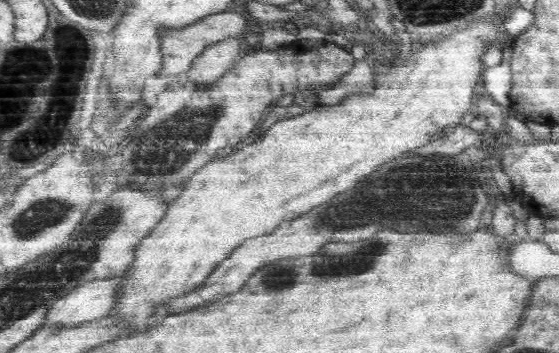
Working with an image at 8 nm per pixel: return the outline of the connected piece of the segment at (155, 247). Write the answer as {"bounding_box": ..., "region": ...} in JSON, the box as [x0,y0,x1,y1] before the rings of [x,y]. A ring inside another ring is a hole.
{"bounding_box":[109,16,505,330],"region":[[[493,16],[479,17],[478,19],[471,19],[464,22],[461,26],[453,27],[447,32],[441,31],[434,34],[430,38],[423,39],[421,48],[417,50],[411,50],[407,56],[403,54],[395,53],[395,56],[391,56],[387,60],[386,65],[373,65],[372,72],[373,78],[371,78],[371,90],[355,90],[355,92],[349,92],[345,94],[337,104],[315,104],[314,107],[310,107],[310,110],[303,111],[303,114],[299,114],[297,118],[282,118],[277,122],[271,123],[264,131],[256,131],[251,138],[245,141],[245,144],[241,143],[234,148],[234,151],[227,156],[218,156],[217,154],[206,162],[203,166],[200,166],[192,175],[191,178],[185,182],[185,188],[181,195],[172,201],[172,208],[168,211],[168,214],[161,222],[153,229],[153,232],[143,238],[139,249],[135,252],[135,260],[130,272],[126,273],[127,288],[119,300],[119,306],[117,310],[113,310],[109,316],[128,316],[128,318],[134,318],[138,320],[137,328],[142,330],[141,326],[145,324],[147,326],[147,316],[150,312],[165,298],[171,295],[178,295],[185,289],[190,289],[195,285],[198,285],[205,277],[206,274],[218,263],[225,255],[228,255],[233,251],[243,240],[255,235],[264,235],[270,233],[281,221],[292,219],[301,214],[305,214],[314,208],[315,206],[322,205],[323,202],[334,198],[337,192],[343,192],[347,188],[352,188],[357,184],[357,180],[361,181],[365,174],[373,172],[379,165],[383,165],[385,162],[394,160],[399,156],[410,153],[411,150],[421,149],[422,146],[430,144],[435,138],[444,136],[448,131],[456,127],[459,122],[463,122],[463,118],[469,114],[469,111],[475,110],[475,101],[477,95],[475,90],[483,84],[481,76],[486,70],[486,66],[483,64],[483,56],[487,54],[489,48],[499,44],[502,40],[505,32],[501,22],[495,19]]]}

